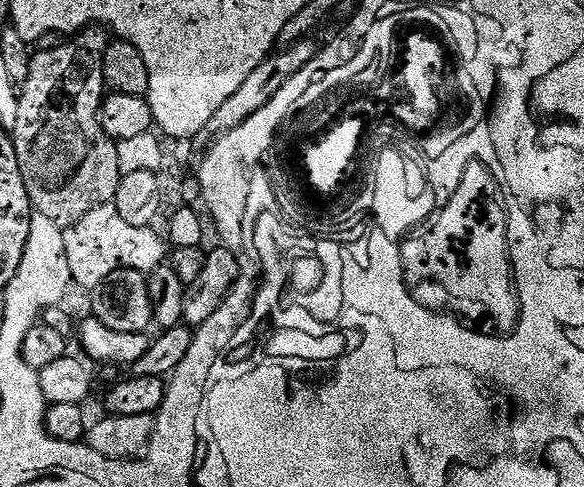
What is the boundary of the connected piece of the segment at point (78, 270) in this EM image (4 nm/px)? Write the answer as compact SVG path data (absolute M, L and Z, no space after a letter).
M115 202L104 203L91 210L79 222L63 230L64 253L67 254L68 269L74 283L92 290L117 269L135 269L146 274L153 272L169 254L164 237L154 230L151 226L132 227L125 222Z

